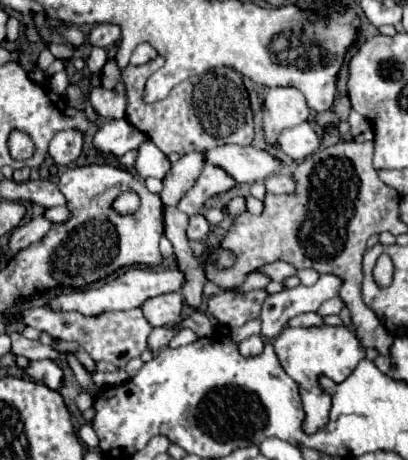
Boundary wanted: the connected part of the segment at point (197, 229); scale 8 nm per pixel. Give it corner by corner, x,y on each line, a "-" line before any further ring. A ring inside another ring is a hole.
204,214
190,216
190,226
188,226
188,238
190,240
204,240
210,232
210,224

